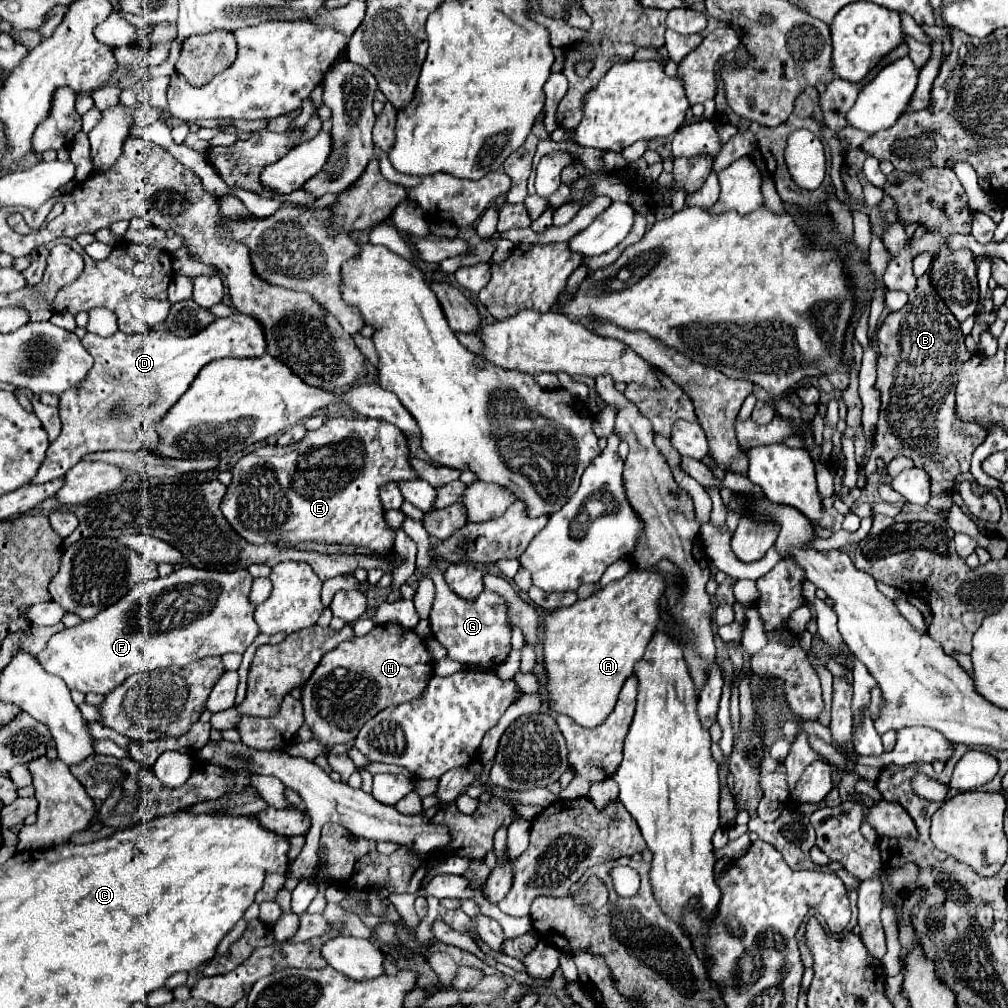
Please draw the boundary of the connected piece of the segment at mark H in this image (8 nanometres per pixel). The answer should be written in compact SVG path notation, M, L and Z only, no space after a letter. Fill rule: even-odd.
M396 623L378 625L370 633L348 639L322 657L310 681L302 685L304 721L314 733L314 739L330 751L338 743L354 741L358 729L382 709L418 697L432 671L434 661L426 651L426 639L418 639L412 629ZM334 669L346 669L348 673L332 673Z

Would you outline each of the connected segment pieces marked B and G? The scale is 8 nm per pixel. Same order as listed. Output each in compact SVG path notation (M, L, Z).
M930 269L918 277L918 283L916 283L916 289L908 295L908 303L896 311L896 313L890 313L884 323L880 325L880 329L876 331L876 341L878 341L878 391L880 391L880 415L878 415L878 423L876 423L876 431L874 431L874 437L872 437L872 457L874 459L882 459L884 465L888 465L894 457L910 457L914 461L916 467L922 467L924 471L928 471L930 479L932 479L932 495L942 495L946 491L952 491L954 487L954 479L958 473L966 473L970 469L970 459L972 459L972 453L974 449L984 441L986 437L986 429L982 429L982 425L978 425L976 421L962 421L958 417L958 411L956 411L956 385L958 385L958 369L960 365L964 365L974 353L968 351L966 343L964 343L964 335L962 335L962 329L960 329L960 323L956 321L956 317L952 315L952 311L944 305L944 301L938 297L938 293L934 291L932 287L932 279L930 279Z
M406 517L406 521L402 523L402 529L418 545L418 557L416 557L418 569L428 573L436 585L436 597L434 597L430 619L428 619L434 637L446 647L448 657L460 661L466 669L496 669L508 657L512 649L510 647L510 627L506 623L506 605L502 597L490 591L482 591L474 601L460 599L454 591L448 589L446 579L444 579L444 569L432 557L430 535L426 533L424 525Z

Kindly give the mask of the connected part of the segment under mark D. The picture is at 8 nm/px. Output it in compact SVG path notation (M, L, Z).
M234 311L230 317L216 319L204 331L192 337L176 337L166 329L152 329L140 335L126 335L122 331L116 331L110 337L86 333L82 339L82 345L94 357L94 367L74 389L68 389L66 393L58 395L62 433L54 443L50 443L46 451L46 459L32 483L46 483L46 481L64 477L74 463L78 463L84 455L94 451L156 449L158 447L156 427L160 425L162 417L172 409L172 405L188 391L188 387L192 385L200 369L210 361L216 361L222 357L258 357L266 351L266 337L262 333L262 325L258 325L254 317Z

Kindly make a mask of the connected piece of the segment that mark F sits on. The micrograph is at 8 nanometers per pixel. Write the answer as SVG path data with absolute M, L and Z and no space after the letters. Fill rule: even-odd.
M184 567L180 571L188 573L182 579L182 583L178 577L174 577L176 573L138 583L130 589L130 593L126 593L126 597L118 599L118 603L110 605L106 611L94 615L94 619L86 619L76 627L54 633L48 639L46 649L38 653L40 665L52 675L62 675L68 689L76 689L84 695L86 693L106 695L118 685L122 685L134 673L154 671L158 667L170 667L170 665L186 667L210 655L244 653L246 647L260 633L254 621L256 605L250 601L250 585L252 585L250 573L246 569L226 573L226 571L206 571L196 567ZM192 583L214 583L218 585L218 589L222 589L214 603L214 609L208 615L194 619L184 629L170 629L170 631L152 631L148 619L134 617L134 613L138 613L140 609L144 611L148 607L150 599L174 587L190 587Z

